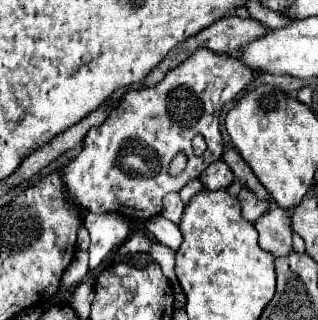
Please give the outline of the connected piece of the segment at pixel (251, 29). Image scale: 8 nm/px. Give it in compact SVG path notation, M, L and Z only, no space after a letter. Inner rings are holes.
M226 16L224 19L213 23L206 31L200 31L198 35L186 39L182 45L178 45L178 49L172 49L172 51L166 55L166 59L142 81L142 85L154 85L154 83L158 83L158 81L166 75L166 71L170 71L170 69L174 69L176 65L180 65L180 63L182 63L194 49L198 49L198 47L206 47L215 53L234 54L238 49L250 45L252 41L262 39L266 33L268 33L268 29L266 29L260 21L256 21L256 19L240 19L238 16Z

